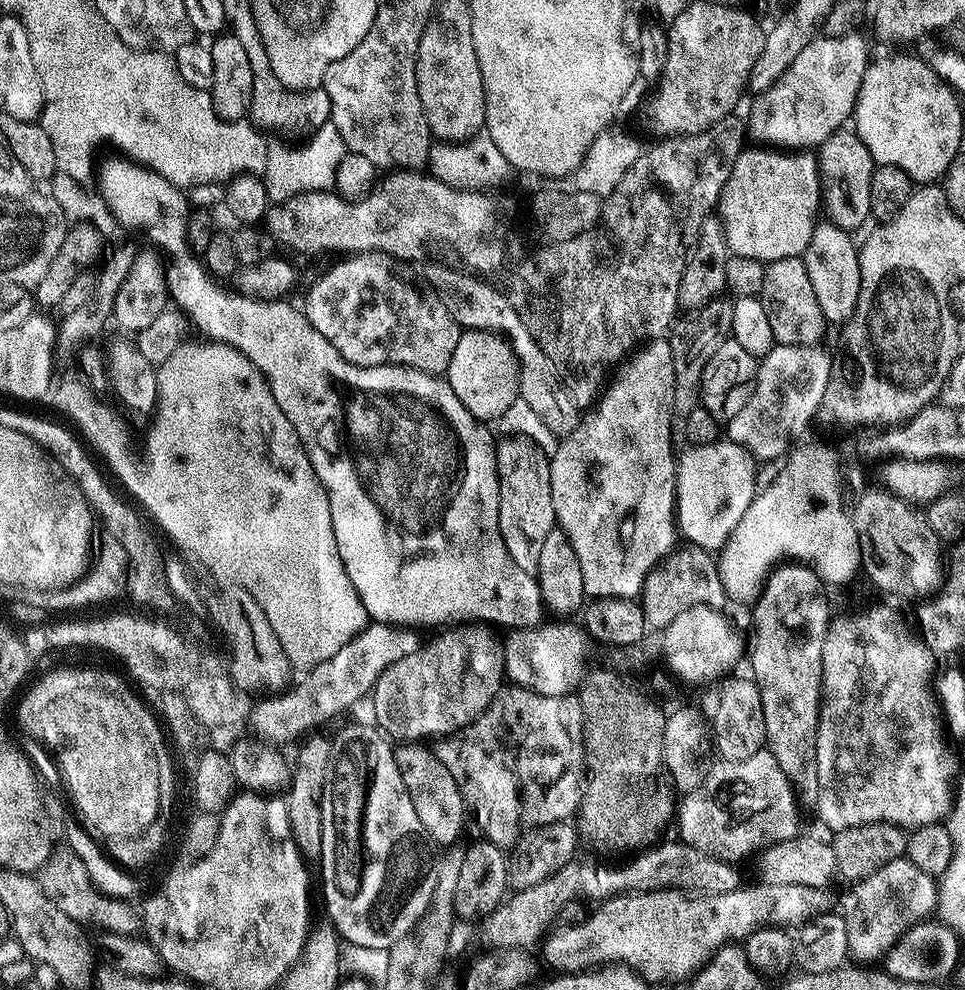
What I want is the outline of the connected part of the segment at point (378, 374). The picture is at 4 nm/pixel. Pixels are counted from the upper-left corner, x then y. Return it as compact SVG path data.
M124 162L120 172L104 172L101 174L98 195L108 204L109 210L113 212L113 216L120 226L126 226L131 220L140 224L147 218L148 212L160 212L148 224L149 238L157 244L155 247L161 253L168 251L172 256L186 255L178 257L176 264L170 266L168 264L166 268L166 292L171 303L173 300L177 304L173 305L185 317L192 316L193 326L204 335L204 338L212 342L229 344L231 348L237 348L264 375L270 390L274 394L274 402L278 402L282 414L286 414L286 418L290 418L302 446L308 449L308 457L314 466L314 474L318 474L318 482L322 482L322 486L328 495L330 522L334 526L334 542L338 546L342 566L354 586L362 606L366 606L369 617L375 623L394 624L405 628L425 630L424 628L431 626L432 620L436 624L448 624L451 620L483 618L502 625L505 629L512 630L512 620L504 623L504 616L500 616L500 612L492 612L492 604L500 604L500 572L504 572L504 596L508 596L508 600L520 600L520 612L536 612L536 617L540 621L545 619L546 609L544 599L540 593L540 584L535 576L526 574L526 570L520 569L514 563L514 558L510 558L510 554L506 550L506 542L502 542L500 523L498 522L496 444L494 439L492 440L491 434L488 433L489 425L472 417L470 410L466 410L466 406L462 406L458 394L454 394L454 390L443 375L423 372L417 368L407 368L401 364L383 364L382 366L360 368L356 364L346 362L342 358L342 354L338 354L338 350L334 350L334 346L330 346L330 342L326 342L326 338L322 338L322 334L318 334L318 330L302 326L302 312L299 307L291 308L288 304L282 304L286 302L275 300L255 300L249 296L241 296L235 290L227 292L224 289L225 285L208 273L201 257L193 254L191 246L185 241L184 235L188 225L186 211L184 212L186 204L182 199L181 189L168 181L165 176L160 176L157 172L152 172L149 168L135 162Z

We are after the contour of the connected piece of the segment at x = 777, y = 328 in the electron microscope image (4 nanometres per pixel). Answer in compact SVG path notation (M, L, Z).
M791 256L771 261L765 267L764 285L759 297L766 306L766 314L770 314L770 330L774 330L776 343L806 346L823 341L826 321L818 306L818 298L814 298L814 286L810 286L810 274L806 274L801 257Z

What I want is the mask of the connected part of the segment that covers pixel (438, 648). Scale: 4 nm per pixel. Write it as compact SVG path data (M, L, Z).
M440 636L437 640L432 640L425 643L414 654L406 654L406 658L402 658L402 662L398 662L394 666L390 666L385 672L380 675L378 682L373 686L370 693L370 701L372 700L372 712L376 715L375 723L379 725L381 729L393 741L396 742L424 742L427 741L427 736L431 738L447 738L452 735L453 732L463 730L465 726L471 724L473 720L476 720L490 707L492 699L495 696L499 696L502 691L502 685L505 683L506 677L504 675L504 653L501 645L496 644L492 640L487 640L484 636Z

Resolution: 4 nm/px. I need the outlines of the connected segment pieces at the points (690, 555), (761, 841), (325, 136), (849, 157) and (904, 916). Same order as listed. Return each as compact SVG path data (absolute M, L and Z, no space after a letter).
M691 546L677 547L671 555L665 557L645 581L642 593L644 619L652 630L662 630L670 626L670 622L674 622L674 618L678 618L682 610L690 610L696 604L723 609L728 603L713 553Z
M761 750L758 754L750 754L750 758L741 760L720 760L709 767L704 780L695 790L683 797L678 804L678 820L680 816L679 839L685 844L694 846L706 854L716 856L719 860L740 862L743 856L759 853L772 844L781 844L794 840L801 835L800 811L796 790L792 783L782 774L782 766L778 766L774 754Z
M330 120L299 143L302 145L294 147L284 144L287 143L271 141L267 150L266 168L262 173L262 181L271 203L284 203L298 194L324 192L335 187L334 174L347 148L342 142L342 136Z
M839 130L830 134L818 148L820 166L820 194L827 223L845 230L855 230L870 219L870 178L874 161L870 150L852 130Z
M907 858L886 862L882 870L874 870L870 878L855 881L851 888L842 915L846 922L848 955L856 962L874 962L870 960L886 957L909 928L931 917L937 907L937 881Z

